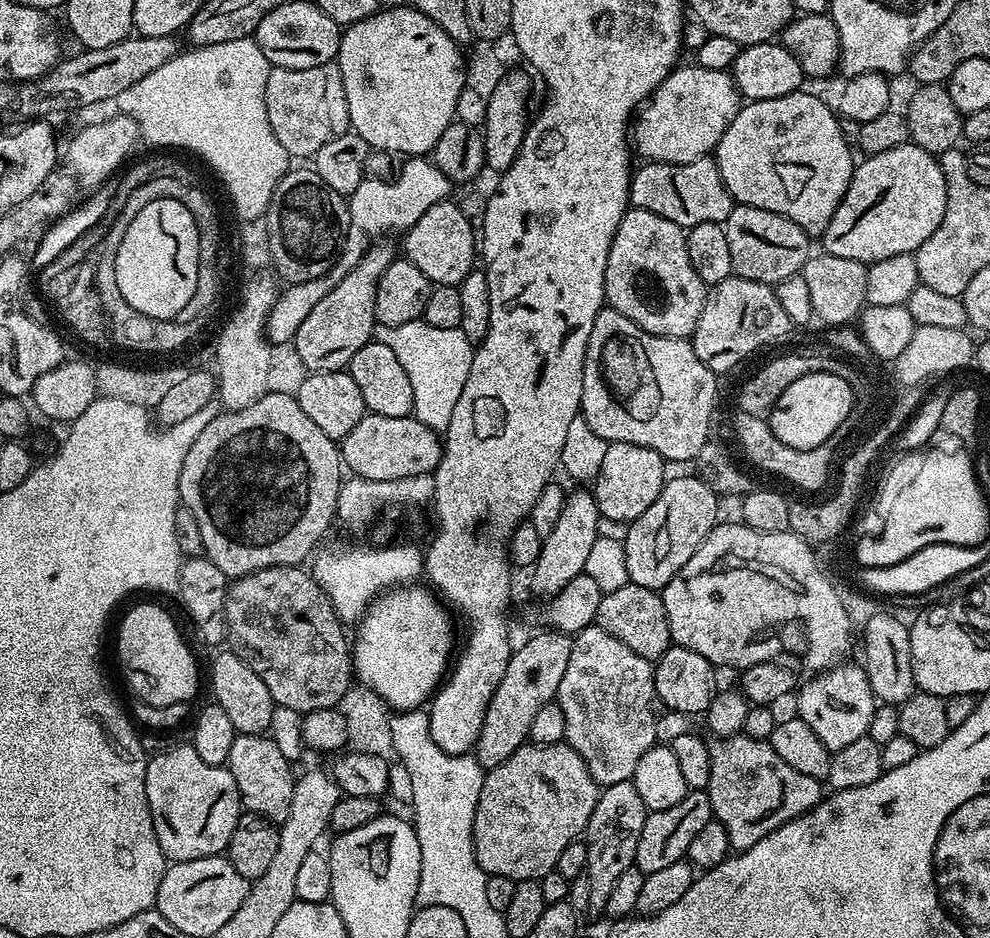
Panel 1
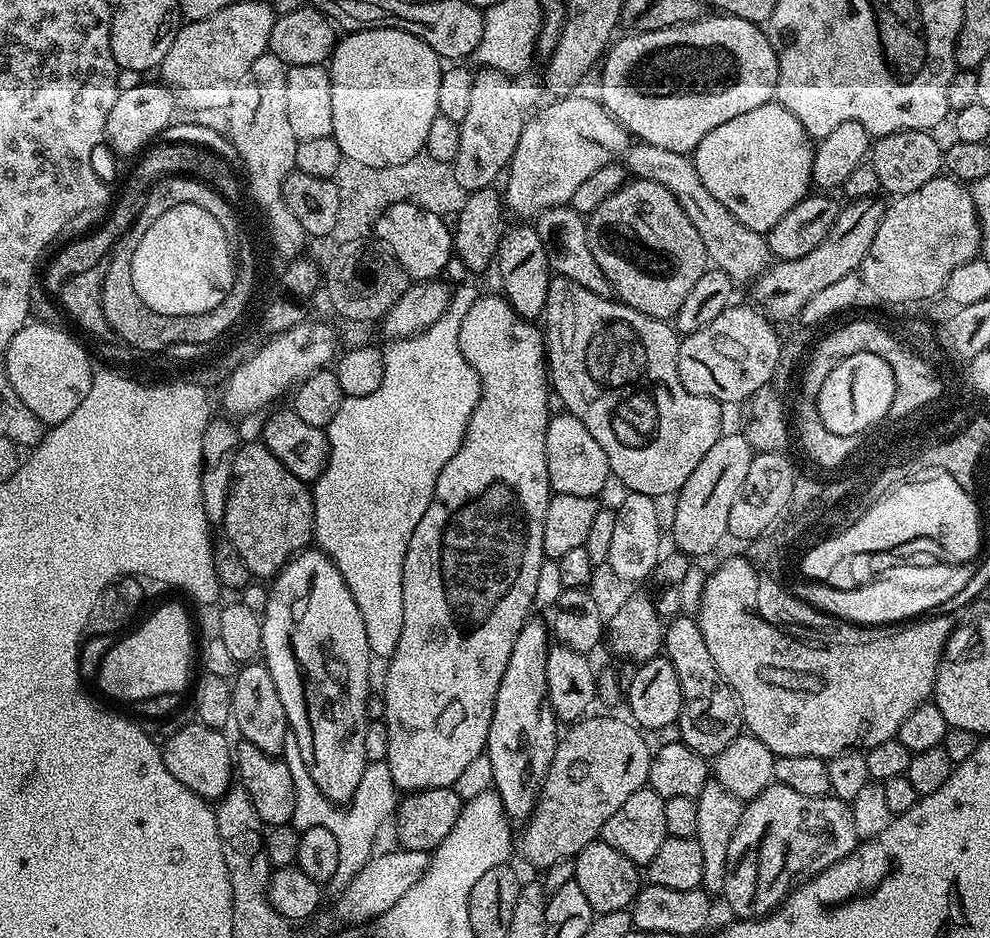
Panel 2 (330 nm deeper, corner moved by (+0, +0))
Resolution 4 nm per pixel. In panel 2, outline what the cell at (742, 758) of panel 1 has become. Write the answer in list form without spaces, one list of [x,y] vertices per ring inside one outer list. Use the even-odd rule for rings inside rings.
[[[769,784],[762,794],[758,794],[744,804],[742,822],[734,830],[730,850],[726,854],[726,886],[722,899],[728,903],[733,917],[741,920],[759,920],[762,916],[780,907],[780,903],[793,890],[812,880],[819,872],[834,866],[842,858],[849,856],[858,847],[858,837],[854,830],[854,814],[851,803],[831,794],[811,796],[797,794],[790,786]]]

